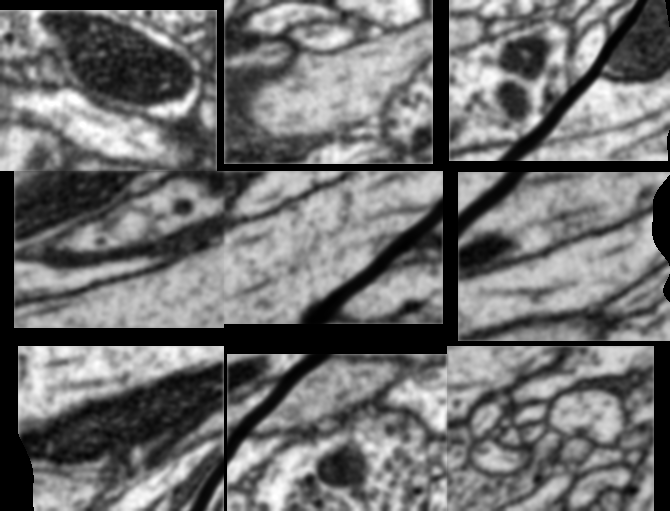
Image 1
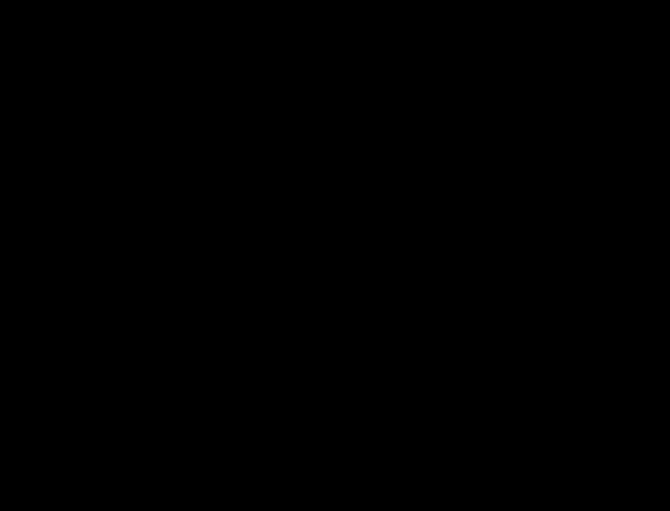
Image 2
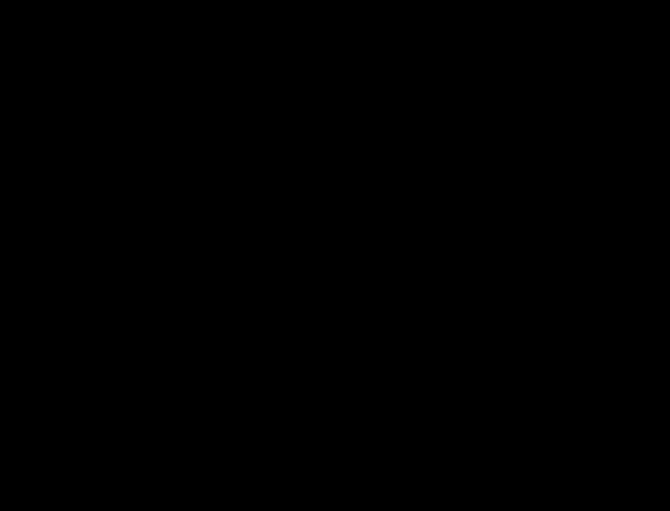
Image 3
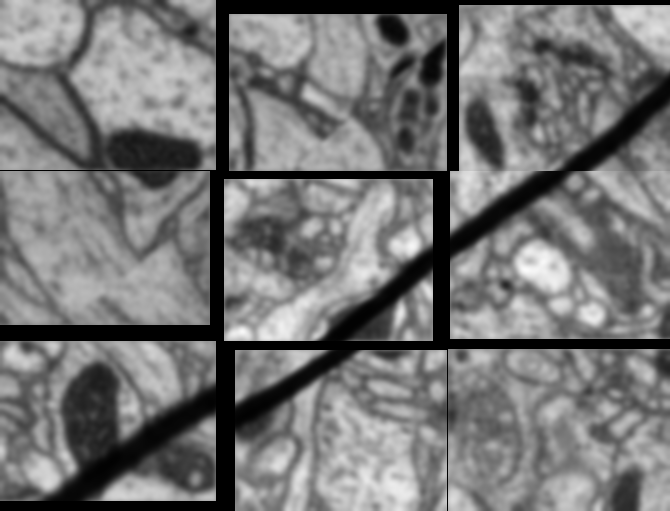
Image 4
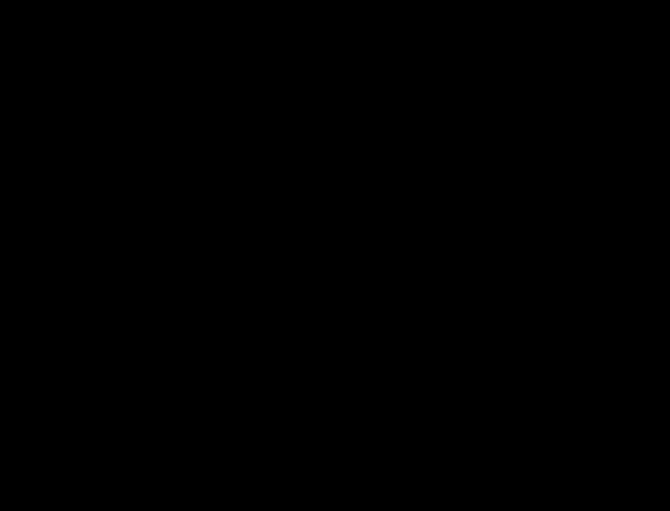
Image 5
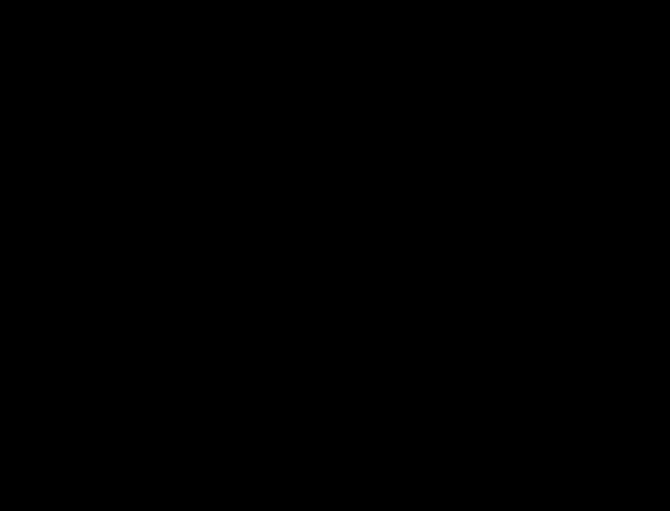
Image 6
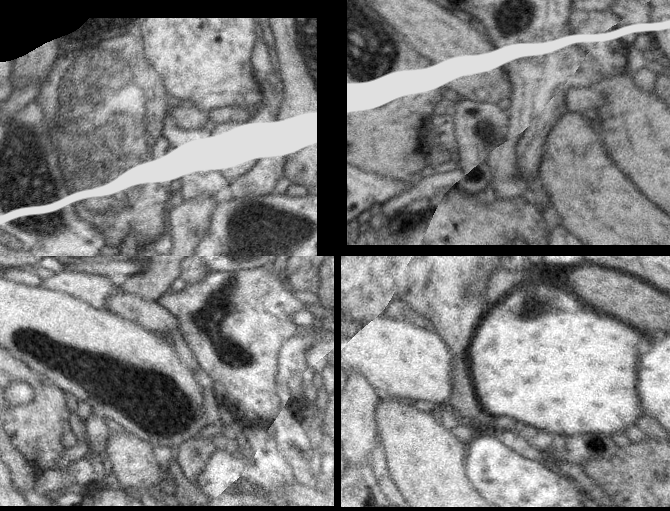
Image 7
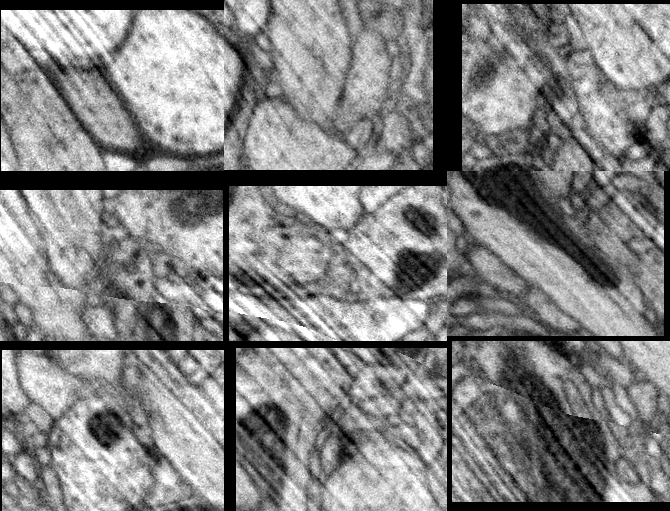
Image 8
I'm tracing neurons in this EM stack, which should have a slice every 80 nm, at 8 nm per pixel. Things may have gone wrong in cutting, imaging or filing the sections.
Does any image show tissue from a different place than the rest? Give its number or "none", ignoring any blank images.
1

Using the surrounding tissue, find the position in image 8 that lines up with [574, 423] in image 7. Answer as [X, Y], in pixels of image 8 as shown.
[188, 19]

